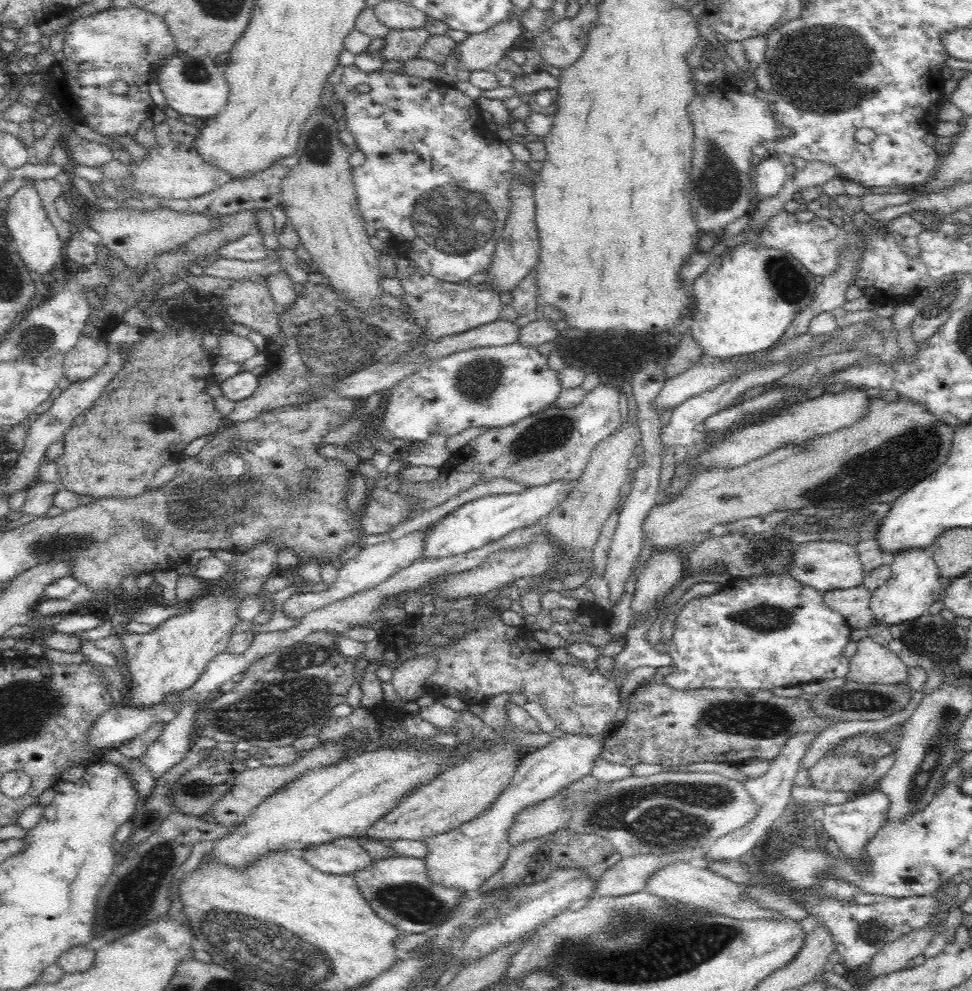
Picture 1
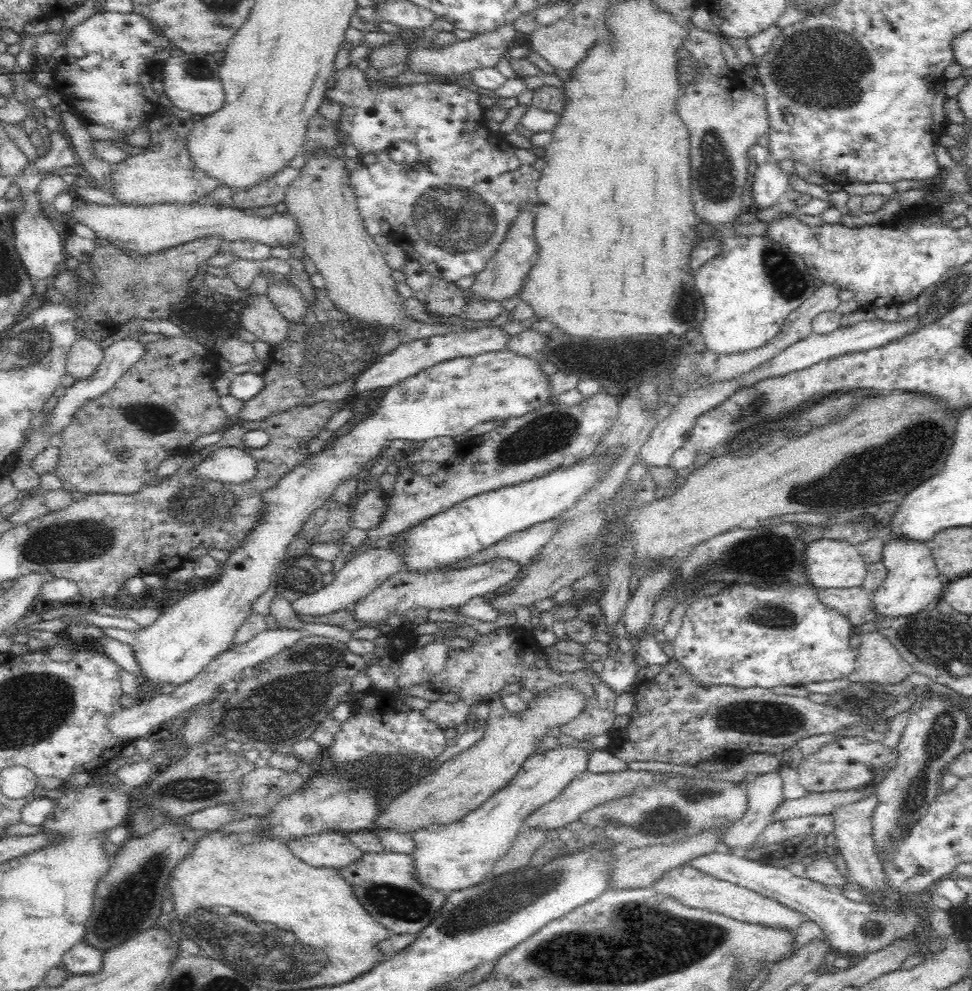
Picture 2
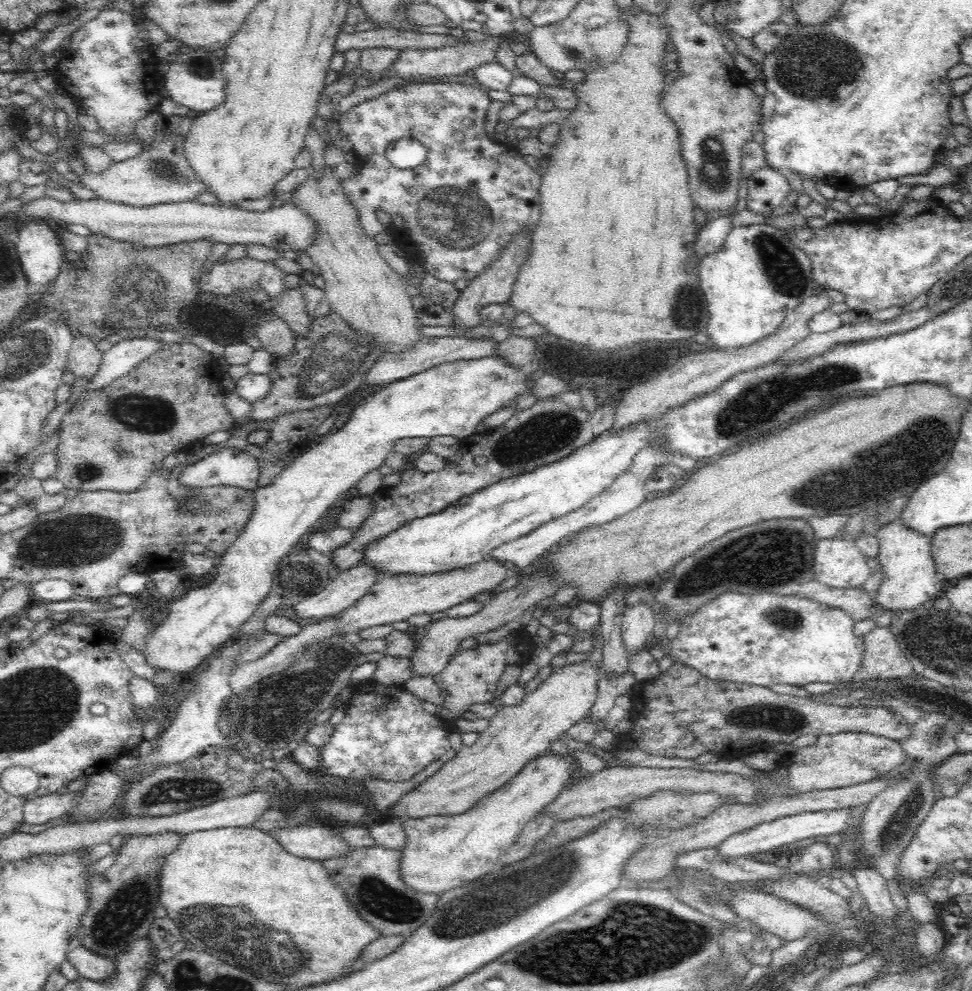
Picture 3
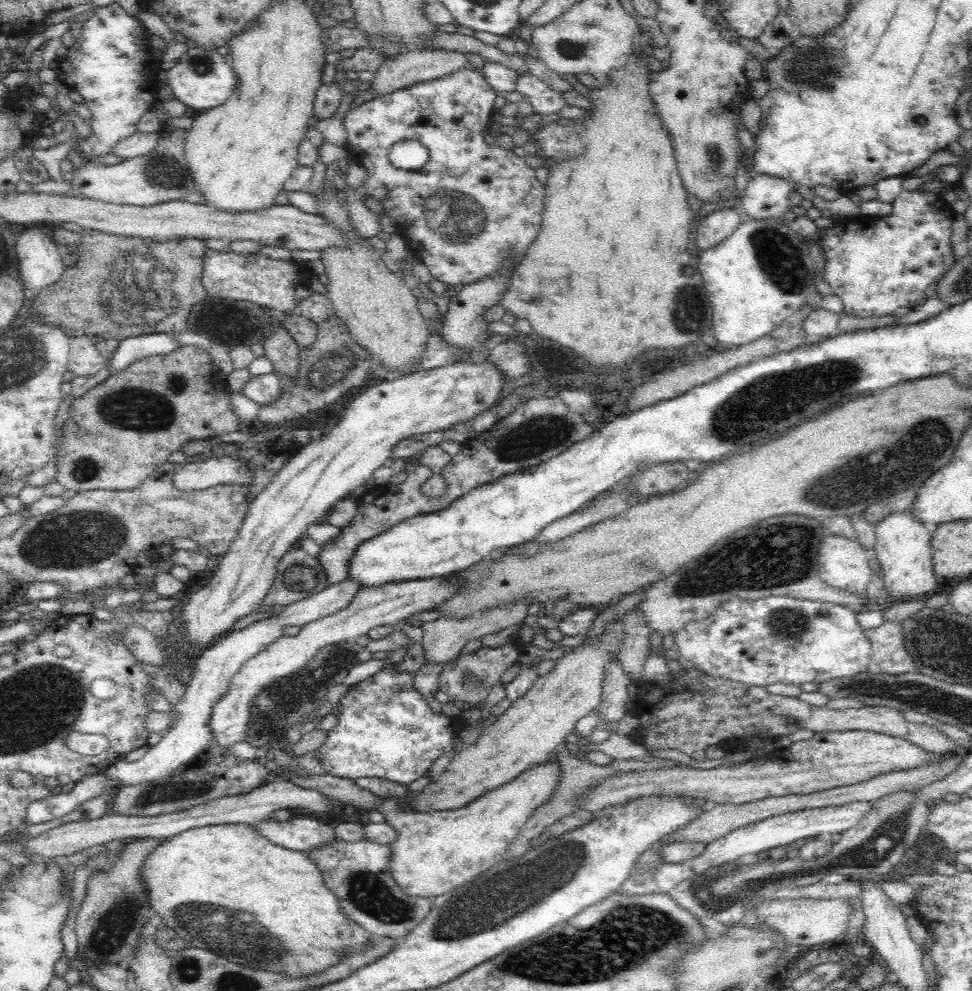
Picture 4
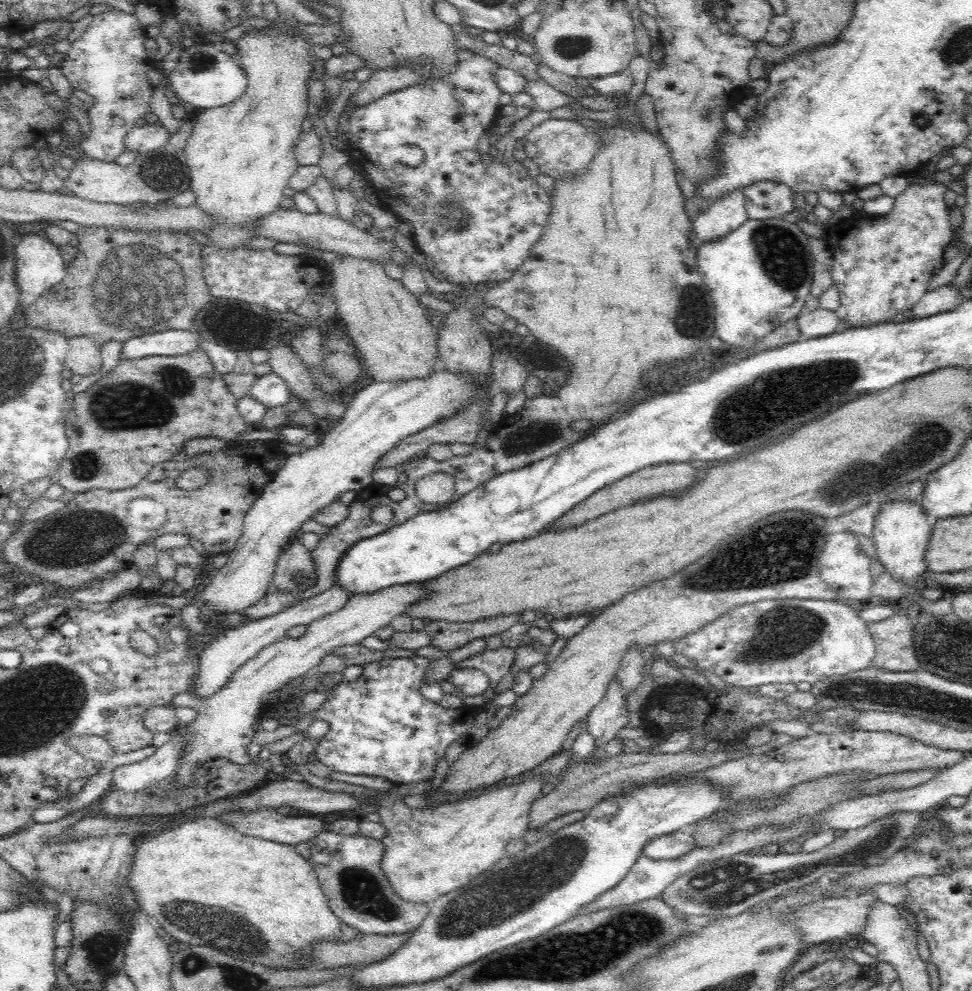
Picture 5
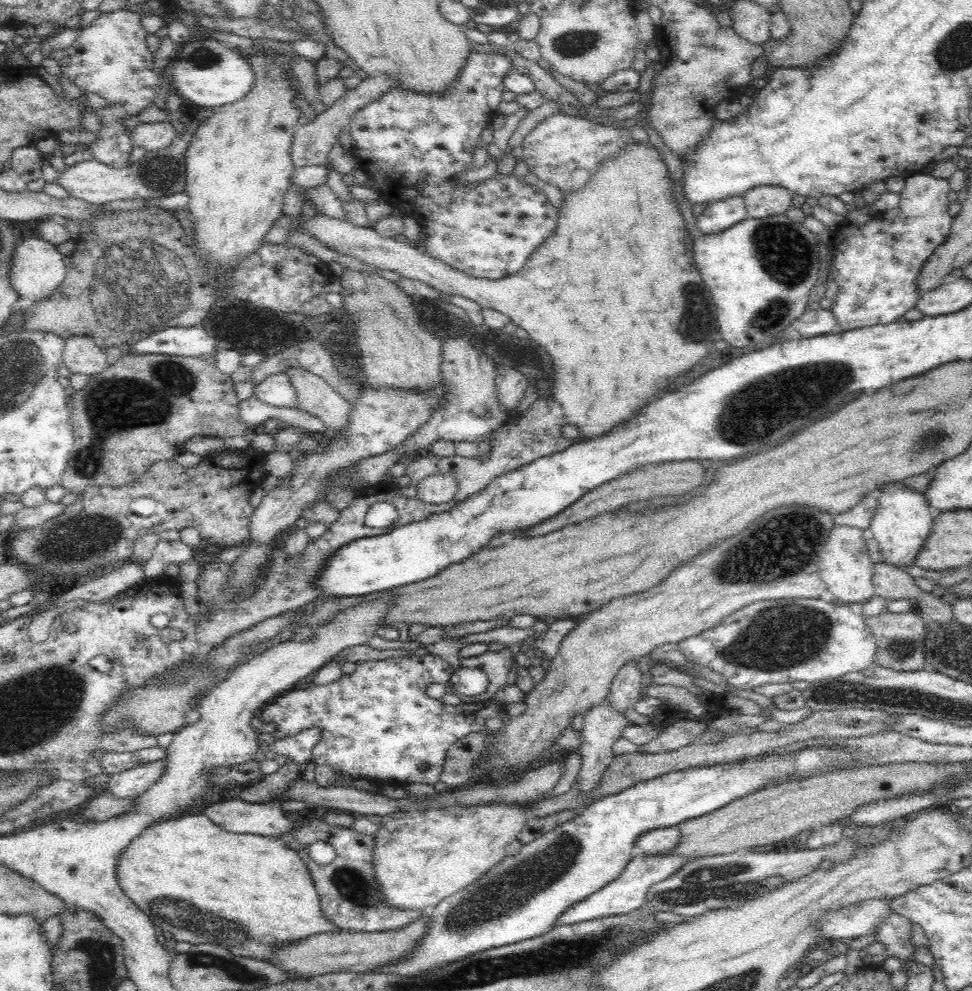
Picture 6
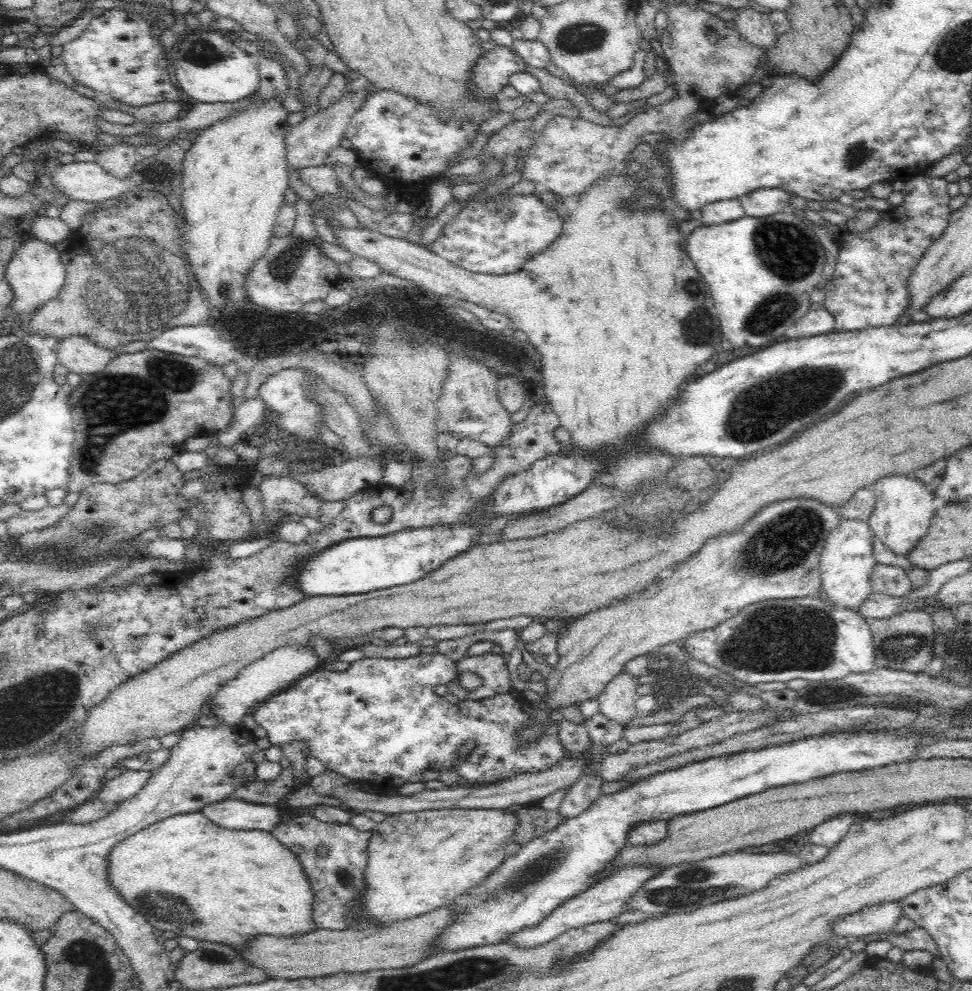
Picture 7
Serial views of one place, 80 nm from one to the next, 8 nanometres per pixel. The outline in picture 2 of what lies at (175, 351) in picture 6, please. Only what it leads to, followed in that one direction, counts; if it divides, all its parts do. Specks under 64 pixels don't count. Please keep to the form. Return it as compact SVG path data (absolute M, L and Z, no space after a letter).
M125 338L123 340L118 340L117 342L112 343L104 349L104 358L98 366L98 370L92 374L91 377L74 381L72 386L65 389L64 396L61 396L55 405L55 407L49 412L49 415L46 416L48 423L48 432L50 434L58 434L64 426L68 426L72 414L88 400L92 398L98 398L100 394L104 394L106 390L112 388L112 385L116 384L116 381L119 381L122 378L122 375L131 367L136 364L147 351L148 343L144 344L140 339L136 338Z

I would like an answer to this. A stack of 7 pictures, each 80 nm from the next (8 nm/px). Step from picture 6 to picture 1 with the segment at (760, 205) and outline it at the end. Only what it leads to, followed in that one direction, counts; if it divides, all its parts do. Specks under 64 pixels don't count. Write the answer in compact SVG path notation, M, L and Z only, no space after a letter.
M770 154L754 168L756 177L753 185L759 198L772 198L782 190L784 181L788 178L786 168L777 156Z

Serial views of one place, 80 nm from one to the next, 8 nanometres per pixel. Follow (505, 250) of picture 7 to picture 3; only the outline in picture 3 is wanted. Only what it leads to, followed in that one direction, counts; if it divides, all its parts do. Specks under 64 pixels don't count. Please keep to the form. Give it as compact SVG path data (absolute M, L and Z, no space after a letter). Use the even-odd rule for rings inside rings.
M410 82L404 86L398 86L392 90L389 90L378 98L372 98L372 100L366 100L358 106L354 106L350 112L345 112L339 116L339 125L341 130L345 133L348 141L352 143L352 152L356 157L356 163L362 169L360 176L349 177L341 182L342 191L344 195L350 199L350 203L356 207L356 213L358 213L358 222L364 229L364 234L374 238L376 234L383 231L384 226L376 218L376 210L384 210L390 214L391 223L394 224L394 230L396 230L396 236L398 240L402 240L406 245L406 250L410 252L416 252L416 256L410 256L411 260L418 265L422 265L428 273L432 273L437 279L444 282L455 283L457 280L472 280L476 278L481 272L484 272L499 256L500 251L514 238L518 233L526 233L528 237L531 236L533 230L538 226L541 213L541 196L540 185L541 177L538 172L534 171L527 162L523 159L523 156L517 150L514 145L499 144L493 138L486 135L484 129L484 123L486 122L486 110L493 102L489 94L477 88L475 86L453 83L453 82ZM399 138L413 138L419 140L426 148L428 156L426 162L422 166L418 166L412 170L399 170L386 159L386 150L390 146L391 142L398 140Z

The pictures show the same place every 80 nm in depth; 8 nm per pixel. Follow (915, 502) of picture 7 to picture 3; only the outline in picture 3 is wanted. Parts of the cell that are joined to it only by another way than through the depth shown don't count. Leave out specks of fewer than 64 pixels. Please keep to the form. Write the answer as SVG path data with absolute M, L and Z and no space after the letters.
M900 518L889 522L875 533L879 541L880 565L883 569L884 580L876 594L876 602L883 609L914 610L926 600L935 600L943 594L944 586L931 554L931 538L920 535L918 531L908 529Z

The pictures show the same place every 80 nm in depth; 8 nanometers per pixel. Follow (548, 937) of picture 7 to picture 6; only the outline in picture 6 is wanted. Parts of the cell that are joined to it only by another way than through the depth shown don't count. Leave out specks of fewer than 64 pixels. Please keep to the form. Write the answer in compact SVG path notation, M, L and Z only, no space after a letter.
M634 848L632 853L633 858L624 866L624 870L608 882L606 886L600 888L596 892L592 892L590 896L579 900L576 904L572 904L570 908L566 908L564 913L556 919L556 922L548 928L548 932L557 929L564 925L571 925L585 920L594 920L607 916L614 916L617 914L624 914L639 909L646 900L646 892L652 884L656 884L658 880L664 880L666 876L674 874L680 866L684 866L684 862L690 862L691 858L682 855L646 855L640 852L638 848Z

